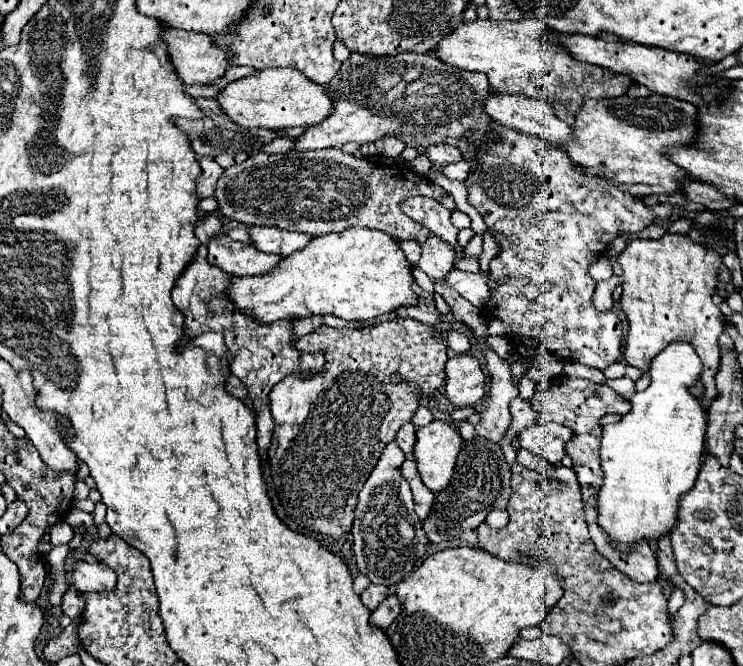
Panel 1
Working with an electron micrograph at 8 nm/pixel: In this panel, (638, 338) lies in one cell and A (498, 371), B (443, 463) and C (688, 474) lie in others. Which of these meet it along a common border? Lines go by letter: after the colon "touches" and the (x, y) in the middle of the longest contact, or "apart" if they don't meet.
A: apart
B: apart
C: touches (694, 349)

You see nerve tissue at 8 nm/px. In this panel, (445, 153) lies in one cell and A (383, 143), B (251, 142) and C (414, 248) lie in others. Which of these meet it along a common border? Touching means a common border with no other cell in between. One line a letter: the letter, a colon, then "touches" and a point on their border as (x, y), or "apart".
A: apart
B: apart
C: apart

